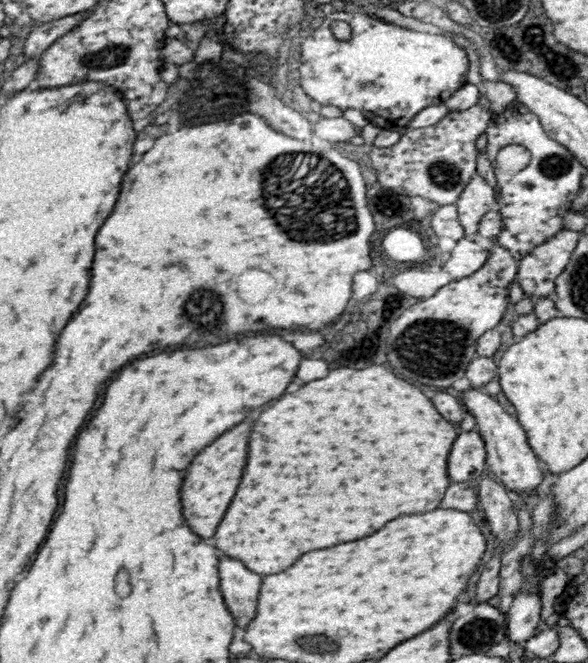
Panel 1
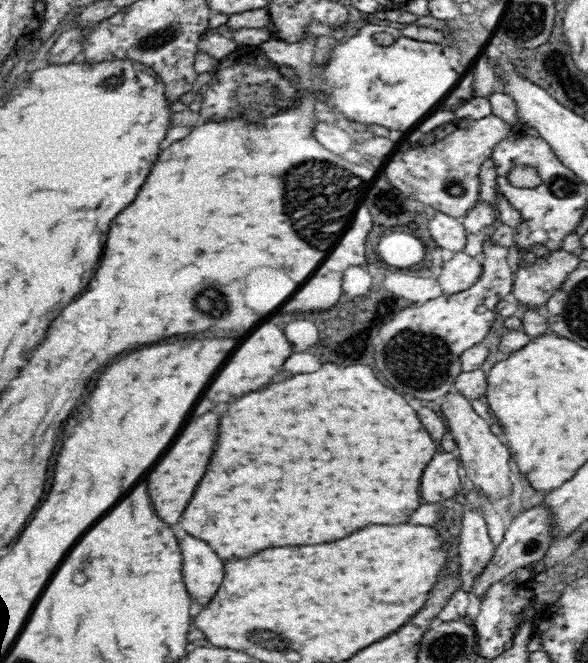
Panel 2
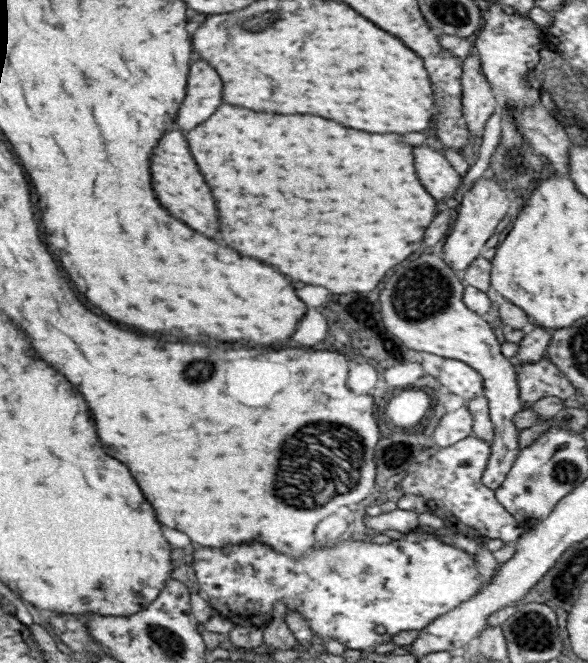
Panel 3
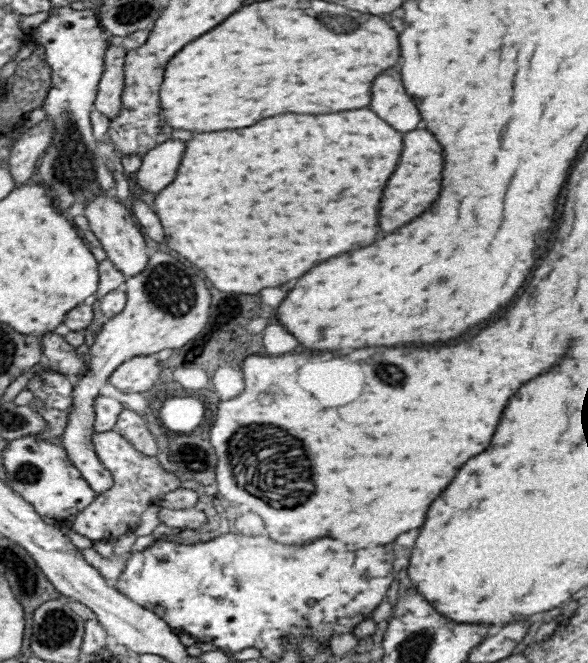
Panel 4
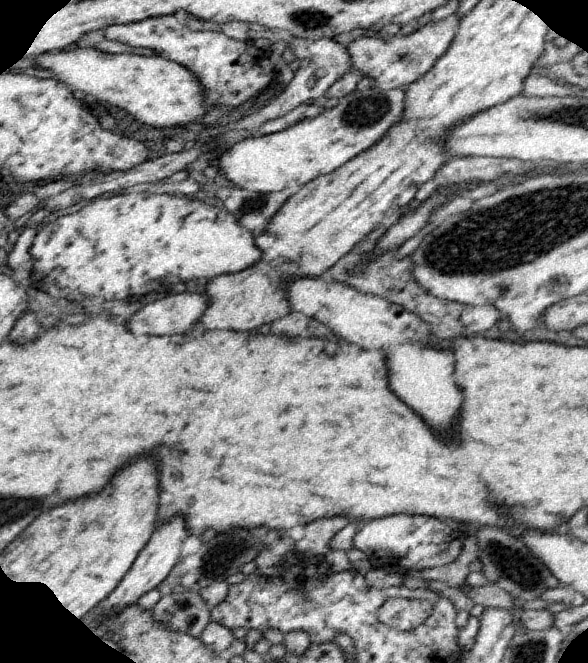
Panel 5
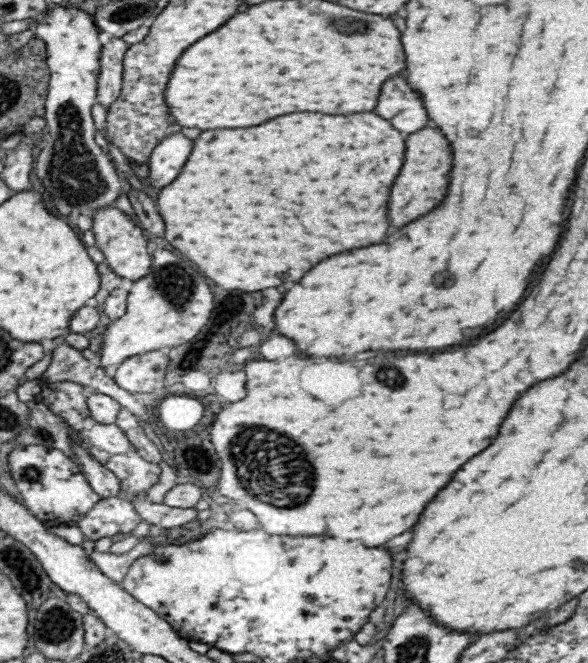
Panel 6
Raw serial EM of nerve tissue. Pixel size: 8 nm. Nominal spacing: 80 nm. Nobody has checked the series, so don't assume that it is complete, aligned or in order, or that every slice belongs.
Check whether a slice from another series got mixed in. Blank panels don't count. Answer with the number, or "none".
5

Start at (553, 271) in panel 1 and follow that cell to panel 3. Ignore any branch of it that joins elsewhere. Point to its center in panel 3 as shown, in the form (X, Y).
(540, 379)

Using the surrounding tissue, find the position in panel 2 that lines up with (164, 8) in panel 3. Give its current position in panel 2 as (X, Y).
(161, 651)

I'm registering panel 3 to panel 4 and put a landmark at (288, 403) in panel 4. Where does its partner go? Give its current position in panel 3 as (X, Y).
(299, 403)

